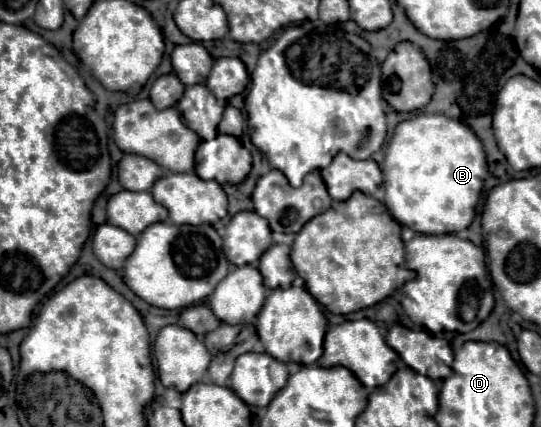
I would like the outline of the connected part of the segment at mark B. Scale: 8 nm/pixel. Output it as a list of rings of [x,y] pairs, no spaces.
[[[417,115],[401,121],[387,145],[383,179],[385,179],[385,207],[393,219],[417,233],[459,233],[471,225],[475,205],[481,197],[483,181],[487,177],[485,151],[477,135],[461,121],[445,115]]]

